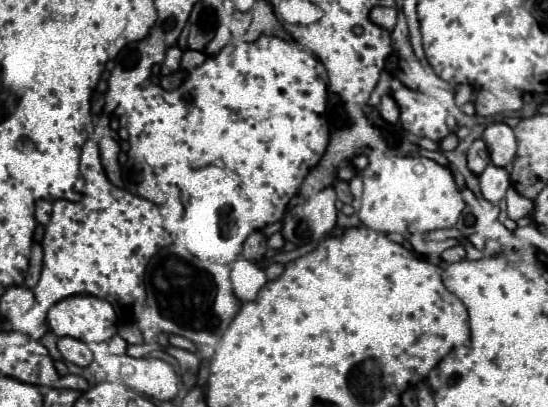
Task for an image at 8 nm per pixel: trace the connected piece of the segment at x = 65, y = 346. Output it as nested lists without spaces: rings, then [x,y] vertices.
[[[63,336],[57,340],[57,348],[61,352],[61,356],[67,360],[67,362],[73,362],[77,366],[89,366],[91,360],[93,360],[93,354],[91,350],[87,348],[87,344],[83,344],[81,340],[77,338],[71,338],[71,336]]]

